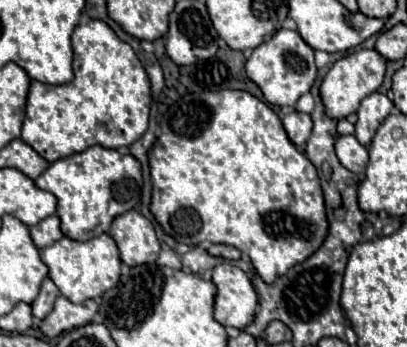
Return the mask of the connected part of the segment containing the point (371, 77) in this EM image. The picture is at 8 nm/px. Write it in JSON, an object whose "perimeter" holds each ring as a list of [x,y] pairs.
{"perimeter":[[[358,49],[346,57],[338,59],[330,67],[330,71],[326,73],[326,77],[320,85],[320,97],[322,97],[324,111],[328,113],[328,117],[342,119],[342,117],[348,117],[350,113],[356,113],[360,101],[382,85],[384,73],[386,73],[386,61],[374,49]]]}

